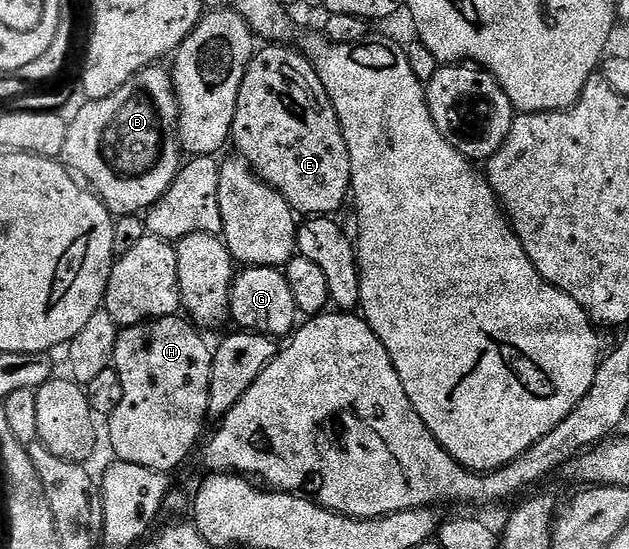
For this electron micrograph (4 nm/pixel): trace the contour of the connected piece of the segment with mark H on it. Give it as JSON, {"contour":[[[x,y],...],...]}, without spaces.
{"contour":[[[158,318],[156,322],[122,329],[113,353],[113,366],[119,372],[119,380],[123,380],[123,400],[119,400],[119,408],[107,418],[113,454],[130,464],[143,465],[165,474],[184,464],[209,418],[213,350],[201,339],[202,331],[192,321],[182,318]]]}

